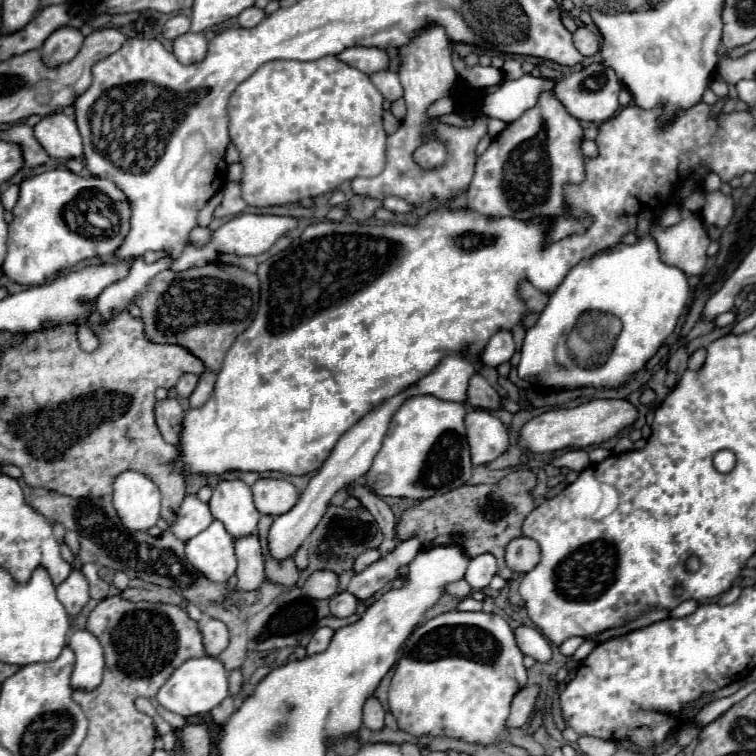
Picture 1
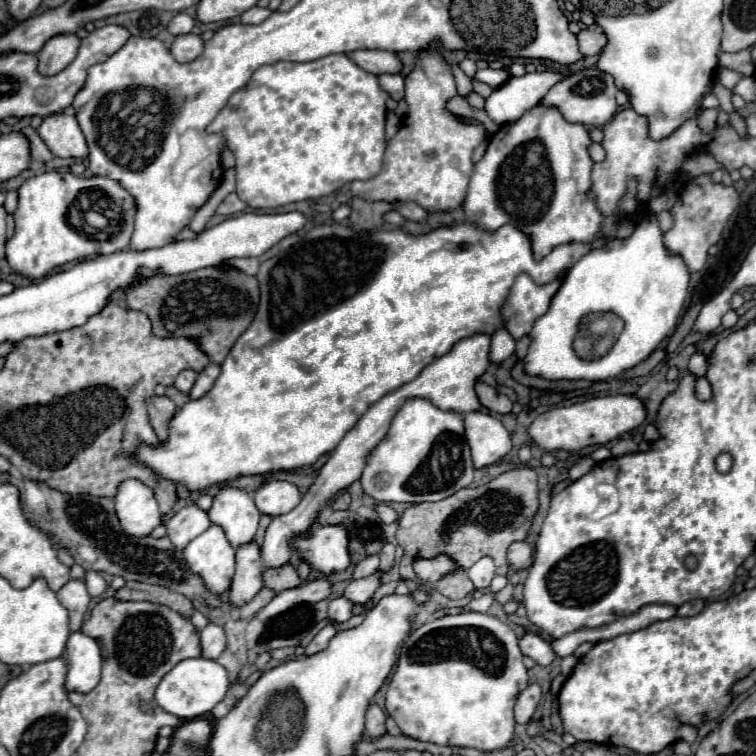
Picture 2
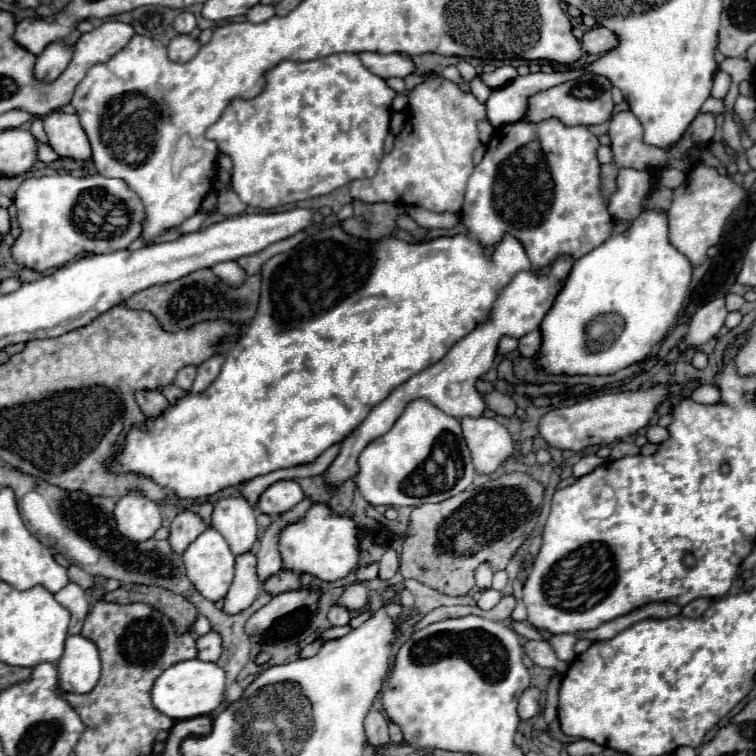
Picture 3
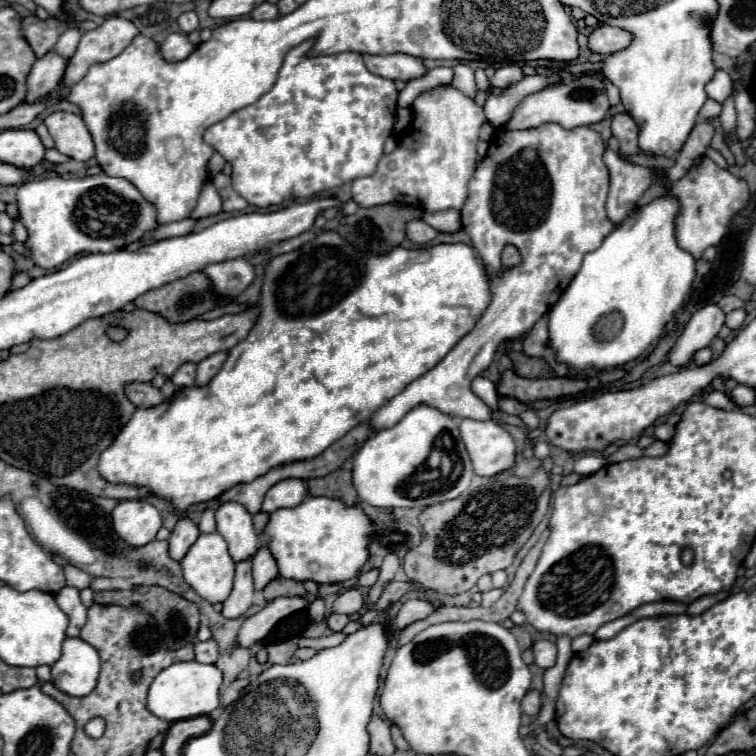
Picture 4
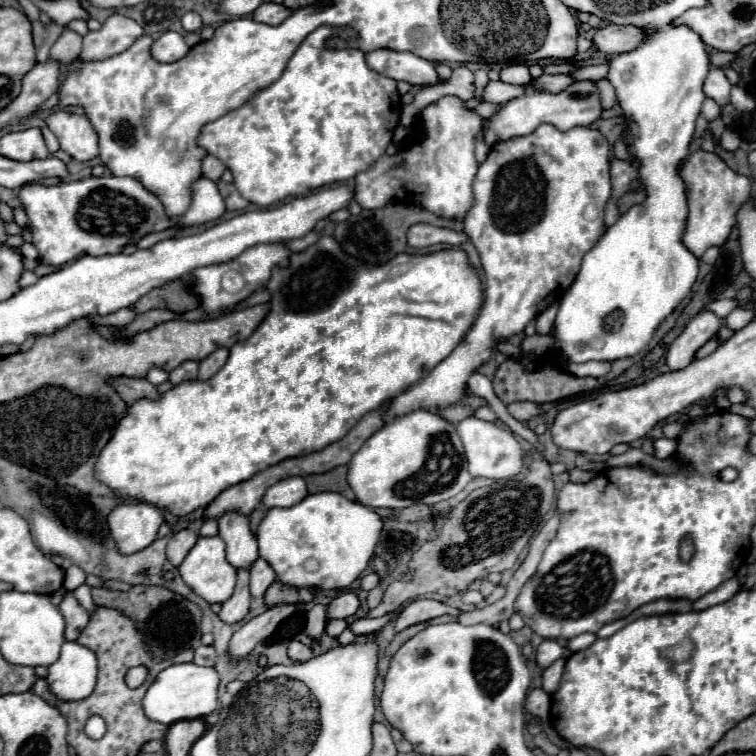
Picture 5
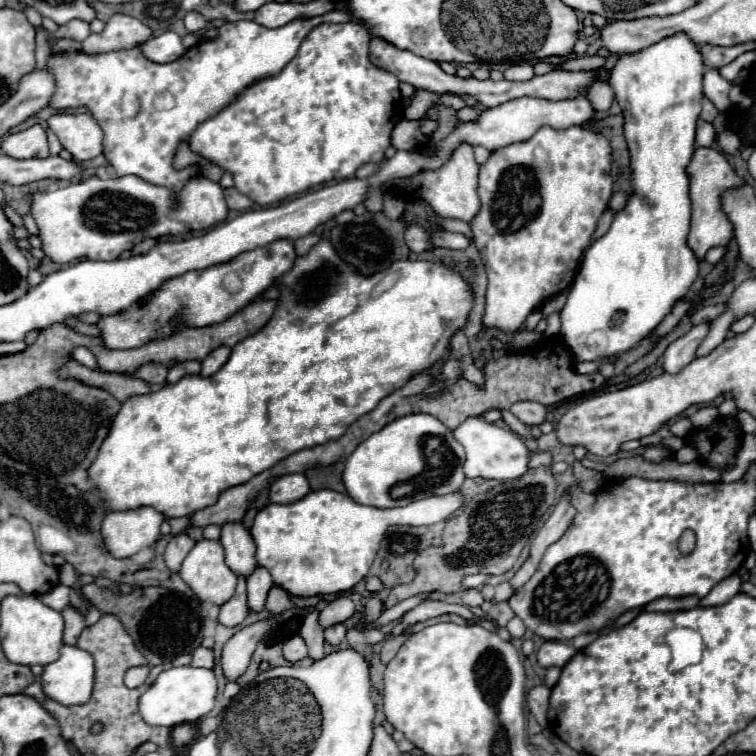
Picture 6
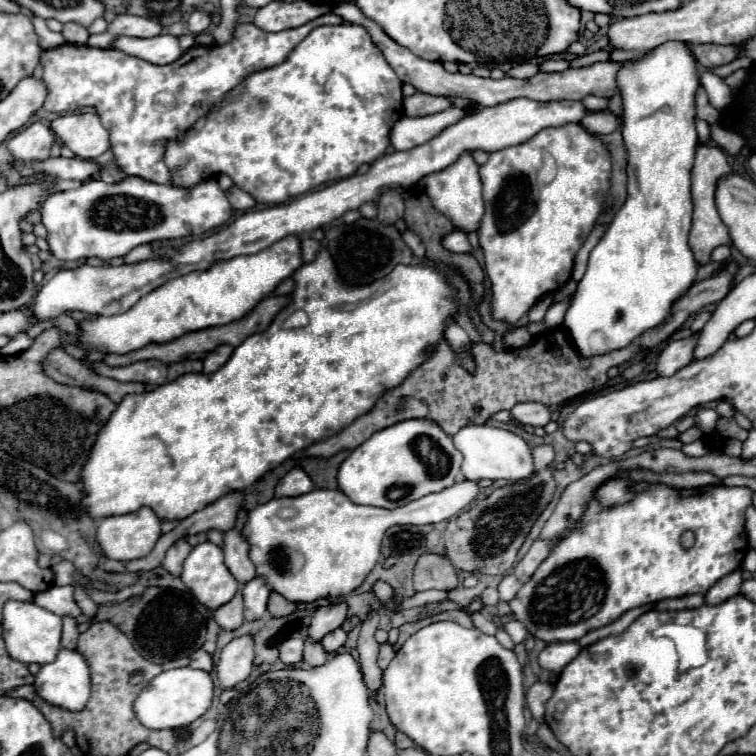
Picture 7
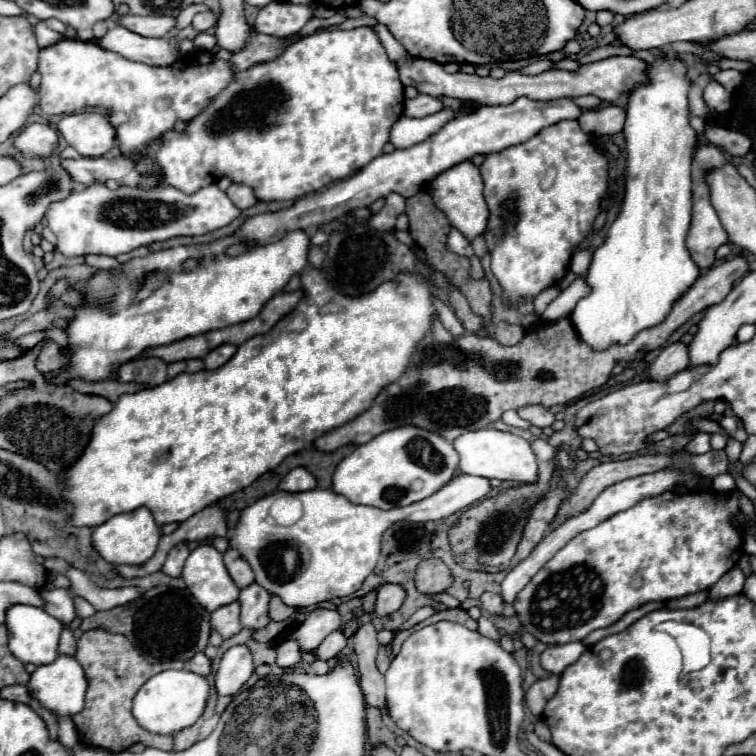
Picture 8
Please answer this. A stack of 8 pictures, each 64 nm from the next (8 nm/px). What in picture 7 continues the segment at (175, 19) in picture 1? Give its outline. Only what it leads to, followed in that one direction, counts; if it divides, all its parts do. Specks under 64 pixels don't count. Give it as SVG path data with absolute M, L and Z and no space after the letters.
M192 12L190 20L188 20L188 28L192 34L202 34L204 30L208 30L212 24L212 16L206 14L206 12Z

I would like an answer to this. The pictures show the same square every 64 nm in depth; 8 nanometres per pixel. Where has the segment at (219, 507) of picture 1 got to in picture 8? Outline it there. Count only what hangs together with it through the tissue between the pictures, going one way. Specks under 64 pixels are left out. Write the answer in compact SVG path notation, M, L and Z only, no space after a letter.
M228 548L228 552L224 554L224 564L226 564L230 578L234 580L234 584L238 588L246 588L254 582L254 572L252 572L250 564L246 560L242 560L234 548Z

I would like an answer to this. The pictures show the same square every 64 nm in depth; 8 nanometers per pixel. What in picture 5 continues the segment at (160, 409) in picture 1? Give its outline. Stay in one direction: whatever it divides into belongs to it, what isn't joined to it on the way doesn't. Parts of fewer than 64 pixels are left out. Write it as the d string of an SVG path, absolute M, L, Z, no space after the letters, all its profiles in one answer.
M114 376L108 378L108 382L114 386L118 396L126 402L132 404L140 398L158 398L156 388L146 380L146 378L126 378L126 376Z

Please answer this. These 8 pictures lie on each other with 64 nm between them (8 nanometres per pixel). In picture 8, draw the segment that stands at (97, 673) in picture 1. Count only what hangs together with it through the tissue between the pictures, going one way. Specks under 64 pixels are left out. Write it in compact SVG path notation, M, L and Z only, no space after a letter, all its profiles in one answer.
M58 656L52 664L46 666L38 666L28 682L28 690L30 694L42 704L46 706L46 710L50 710L52 714L58 714L58 740L66 746L72 748L78 742L78 732L76 726L72 722L72 716L78 714L84 708L84 694L86 694L86 676L82 666L76 662L76 658L70 656Z

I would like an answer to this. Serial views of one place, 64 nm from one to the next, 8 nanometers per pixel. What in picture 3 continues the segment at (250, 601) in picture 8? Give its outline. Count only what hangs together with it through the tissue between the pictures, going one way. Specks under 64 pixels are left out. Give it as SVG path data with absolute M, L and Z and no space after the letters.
M304 498L296 508L292 508L290 512L278 516L264 532L262 540L260 540L260 548L256 552L256 558L258 558L258 566L256 566L256 572L258 572L258 578L260 582L264 582L266 578L278 574L278 570L282 570L282 558L278 554L278 534L280 534L280 528L286 524L286 522L292 522L292 520L298 520L306 510L308 506L312 504L312 500Z

